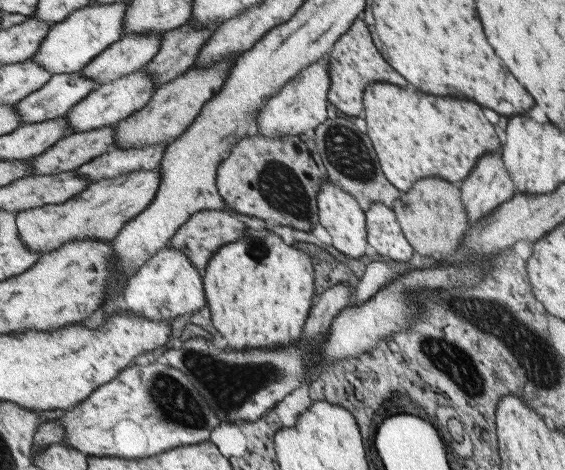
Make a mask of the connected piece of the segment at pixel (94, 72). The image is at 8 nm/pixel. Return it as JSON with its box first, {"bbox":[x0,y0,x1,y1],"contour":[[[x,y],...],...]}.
{"bbox":[81,33,162,88],"contour":[[[125,33],[120,41],[112,44],[108,50],[100,54],[86,69],[81,71],[97,83],[97,88],[112,83],[125,75],[130,75],[149,64],[159,54],[162,34],[160,33]]]}

